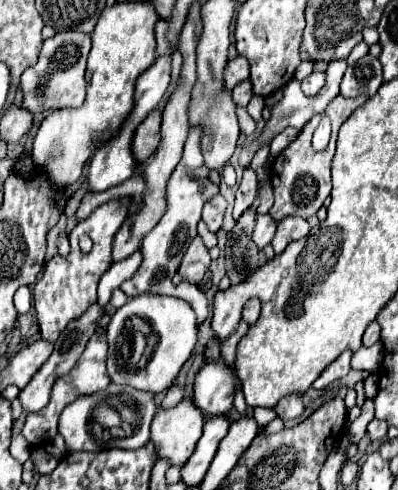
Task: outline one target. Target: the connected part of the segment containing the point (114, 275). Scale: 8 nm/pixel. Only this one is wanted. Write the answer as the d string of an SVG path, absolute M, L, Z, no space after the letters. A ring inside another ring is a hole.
M137 251L133 257L111 265L111 269L99 281L99 299L97 299L99 307L105 307L111 299L111 291L117 289L125 279L129 279L137 271L137 267L141 265L141 257L143 257L143 253Z

